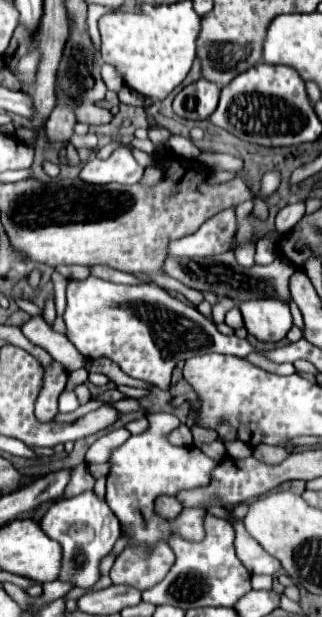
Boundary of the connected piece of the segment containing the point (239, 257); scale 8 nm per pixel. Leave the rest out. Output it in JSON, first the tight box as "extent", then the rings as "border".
{"extent":[234,243,256,268],"border":[[[254,243],[241,244],[234,250],[236,260],[240,266],[250,268],[255,264],[254,255],[256,246]]]}

